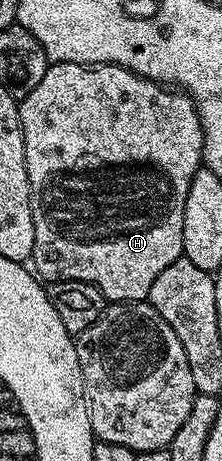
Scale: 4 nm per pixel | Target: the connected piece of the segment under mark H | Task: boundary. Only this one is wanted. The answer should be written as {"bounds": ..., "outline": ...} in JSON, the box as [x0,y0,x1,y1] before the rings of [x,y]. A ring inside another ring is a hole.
{"bounds":[18,63,204,304],"outline":[[[51,63],[44,78],[18,106],[18,117],[22,123],[24,138],[24,158],[30,183],[30,205],[34,223],[34,254],[32,268],[43,281],[61,282],[75,280],[88,282],[101,290],[107,301],[119,304],[142,302],[149,297],[152,282],[160,278],[163,270],[168,270],[172,262],[183,259],[182,243],[184,242],[184,202],[188,202],[188,186],[192,178],[203,167],[202,147],[204,130],[200,126],[200,114],[194,100],[181,90],[136,74],[131,68],[121,68],[118,64],[59,64]]]}

